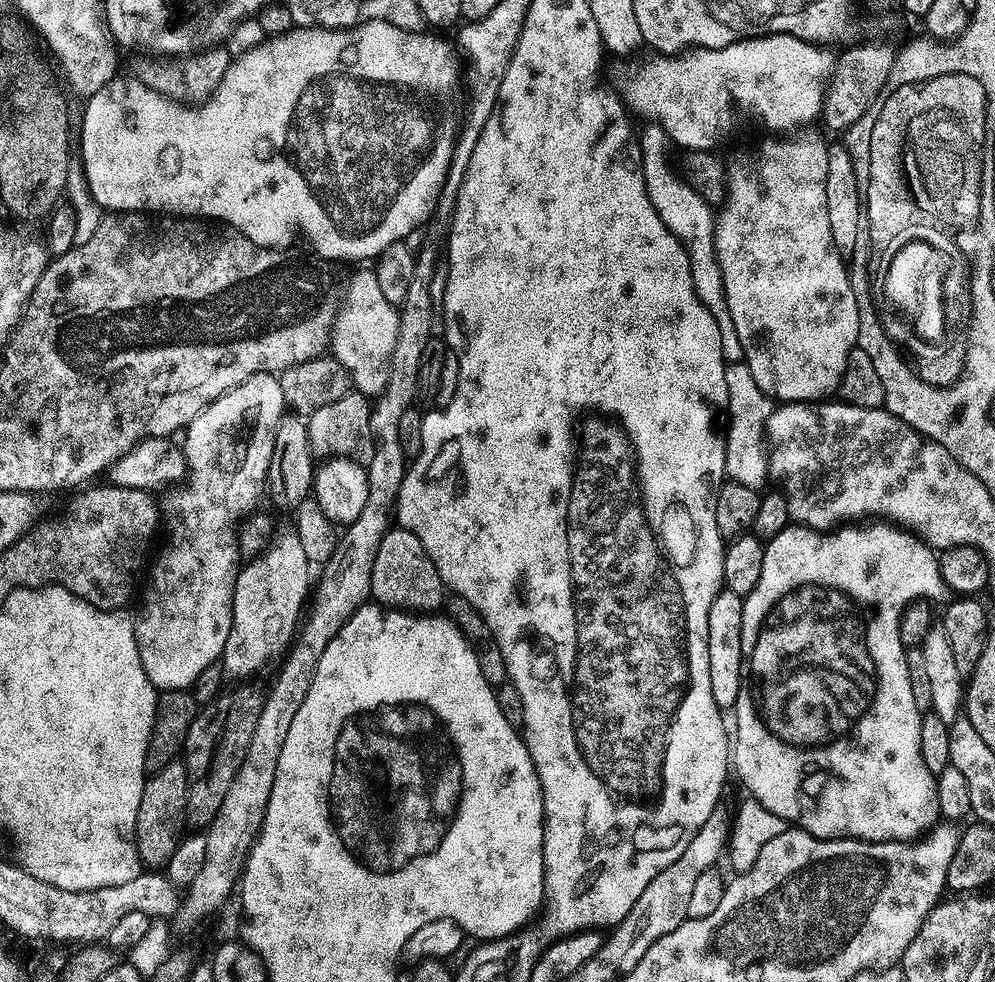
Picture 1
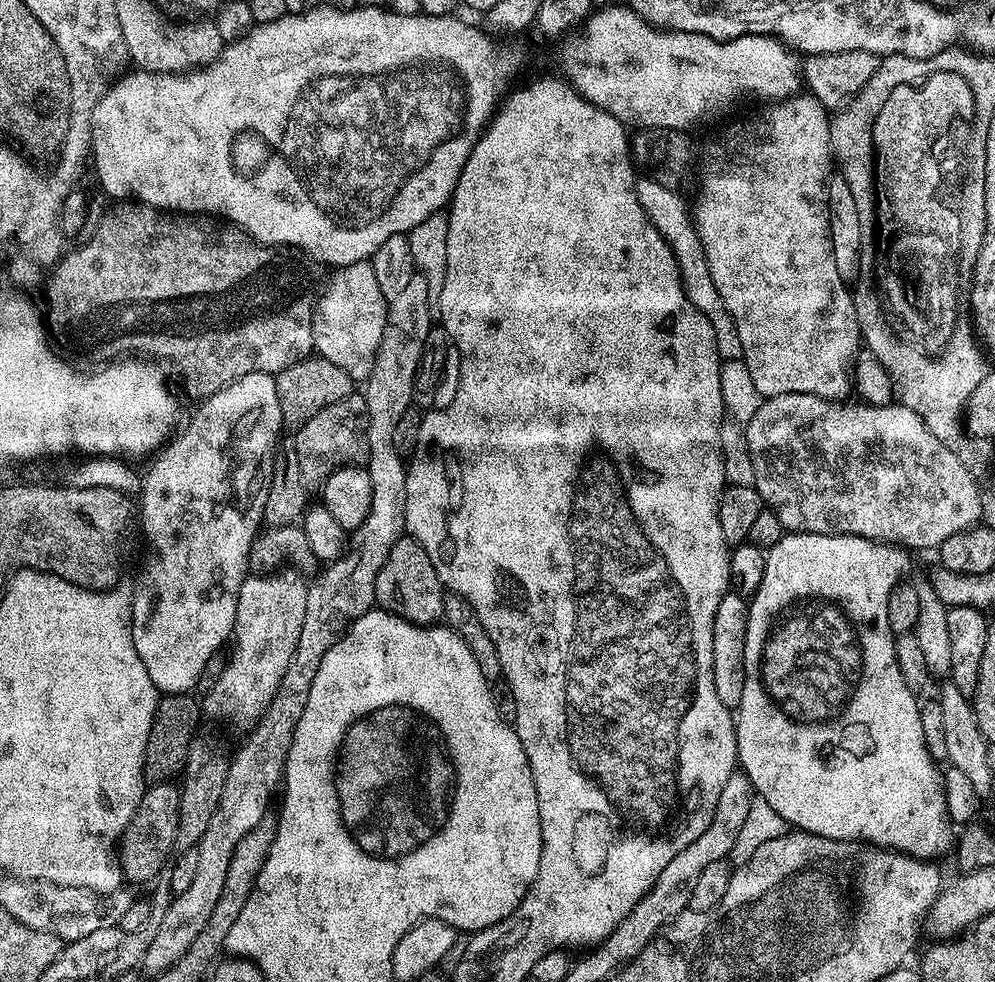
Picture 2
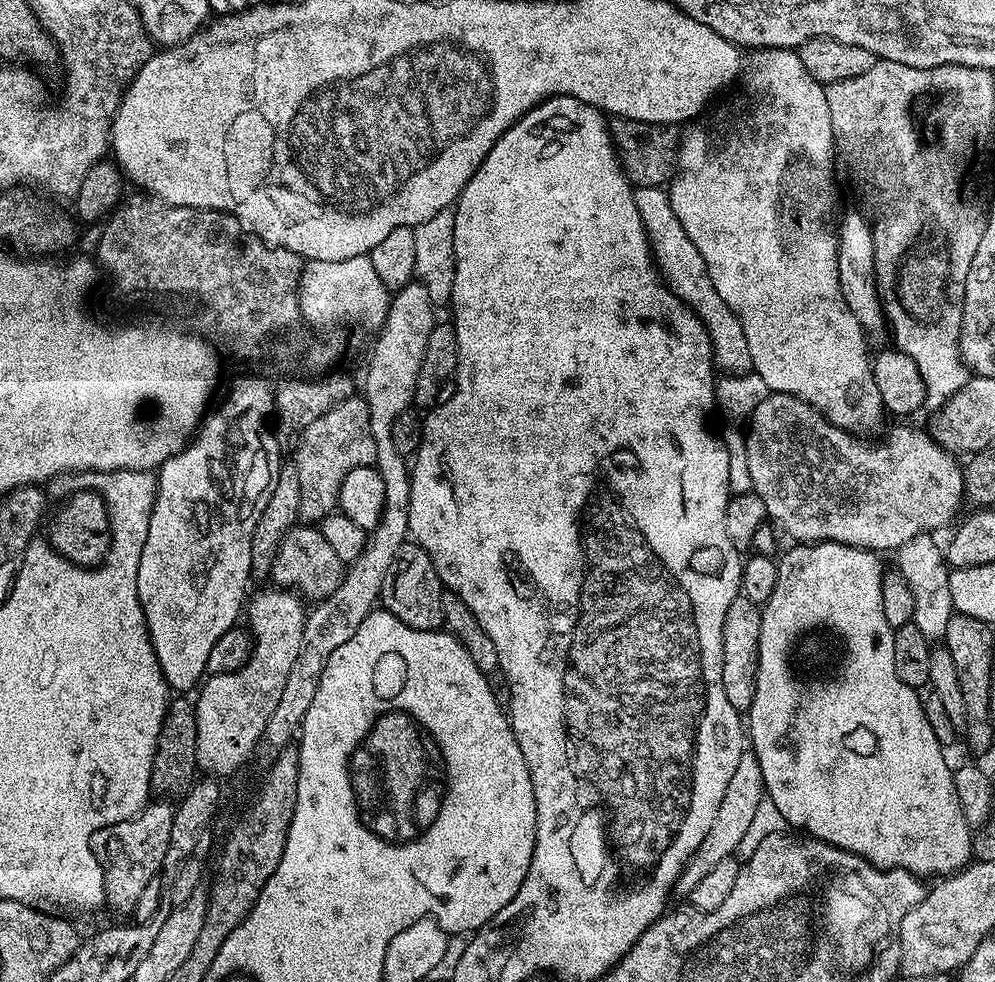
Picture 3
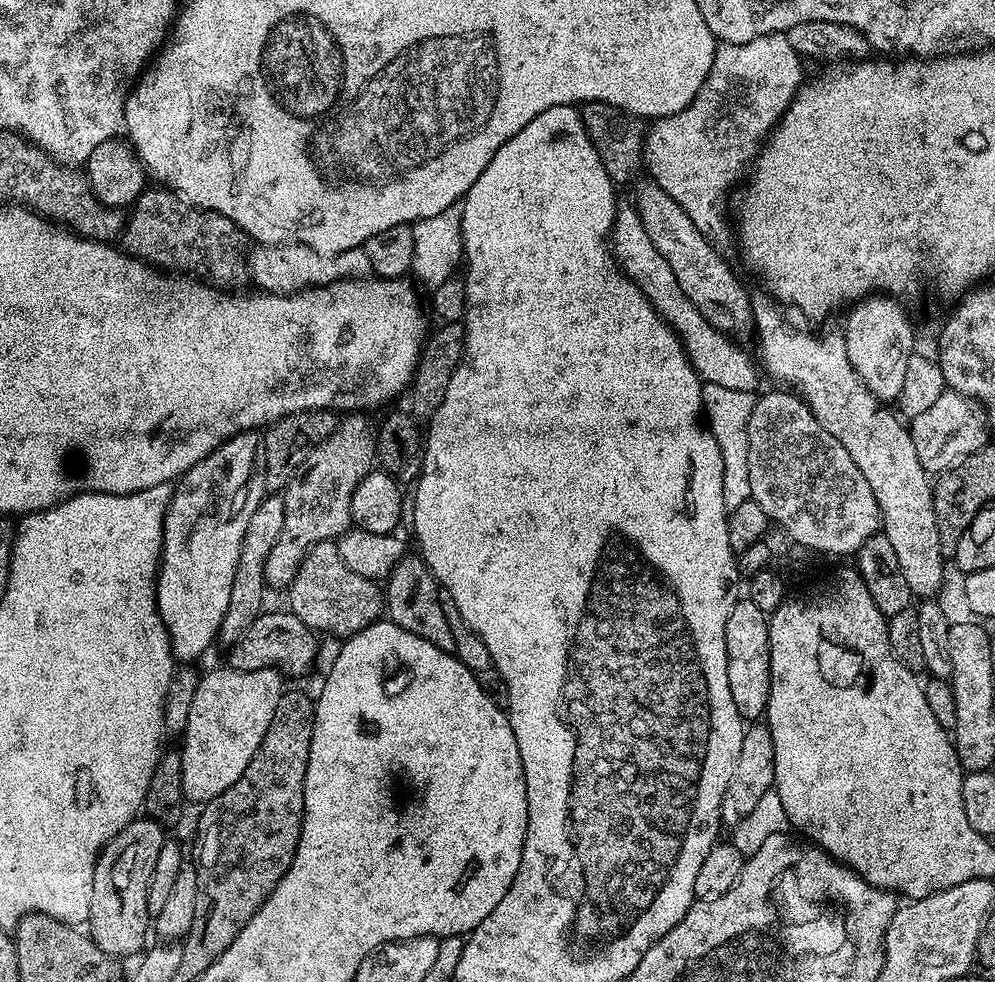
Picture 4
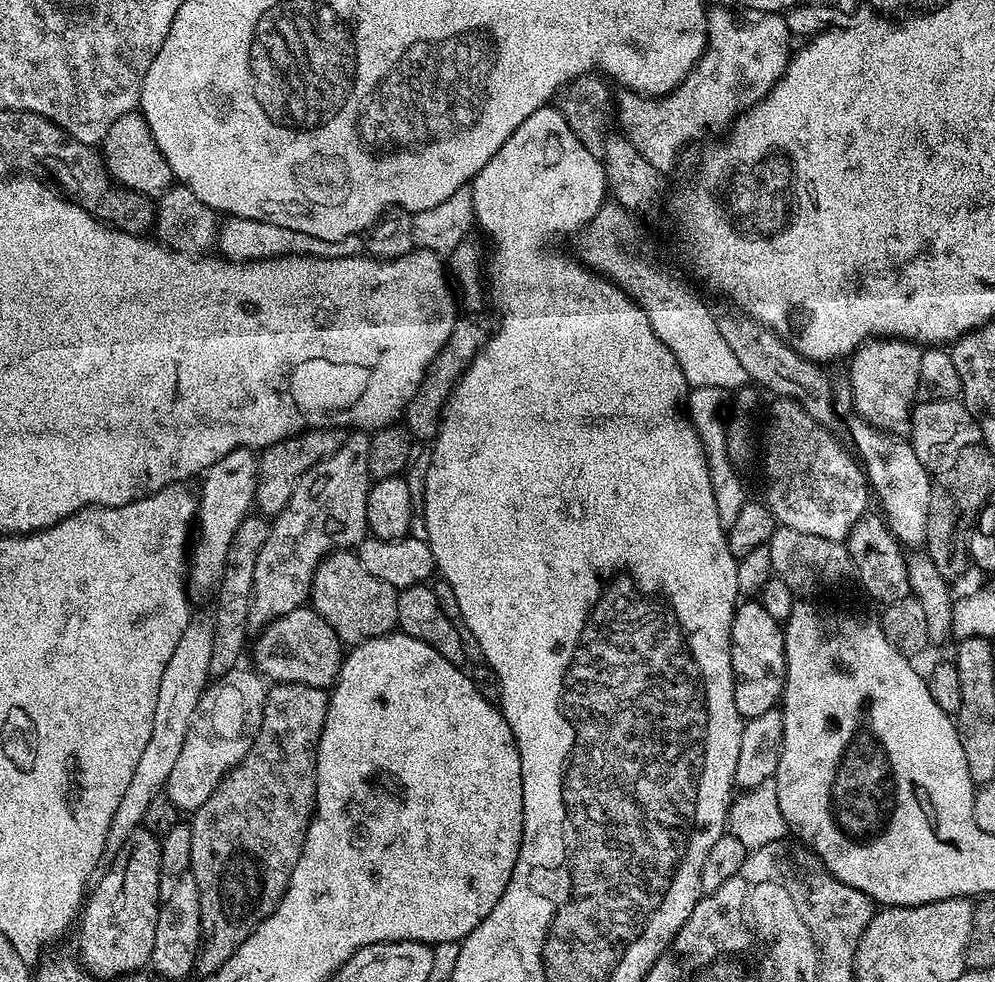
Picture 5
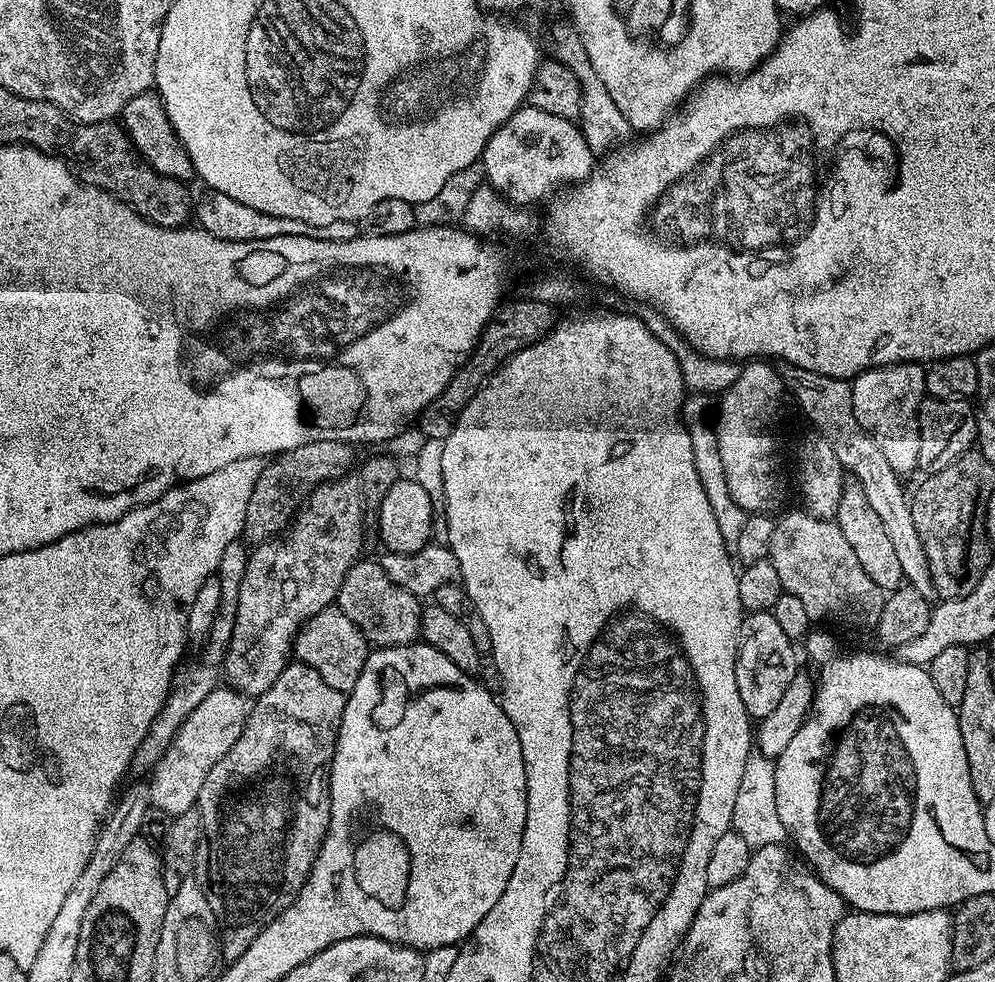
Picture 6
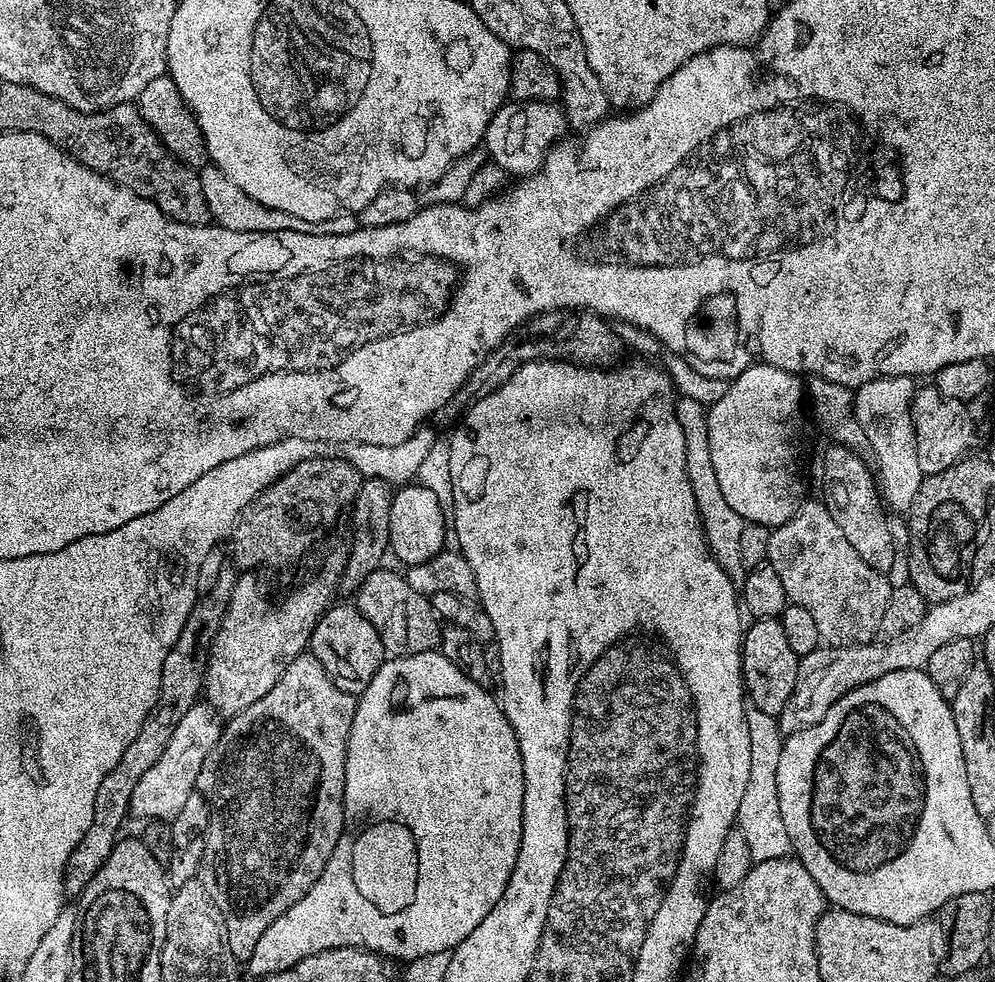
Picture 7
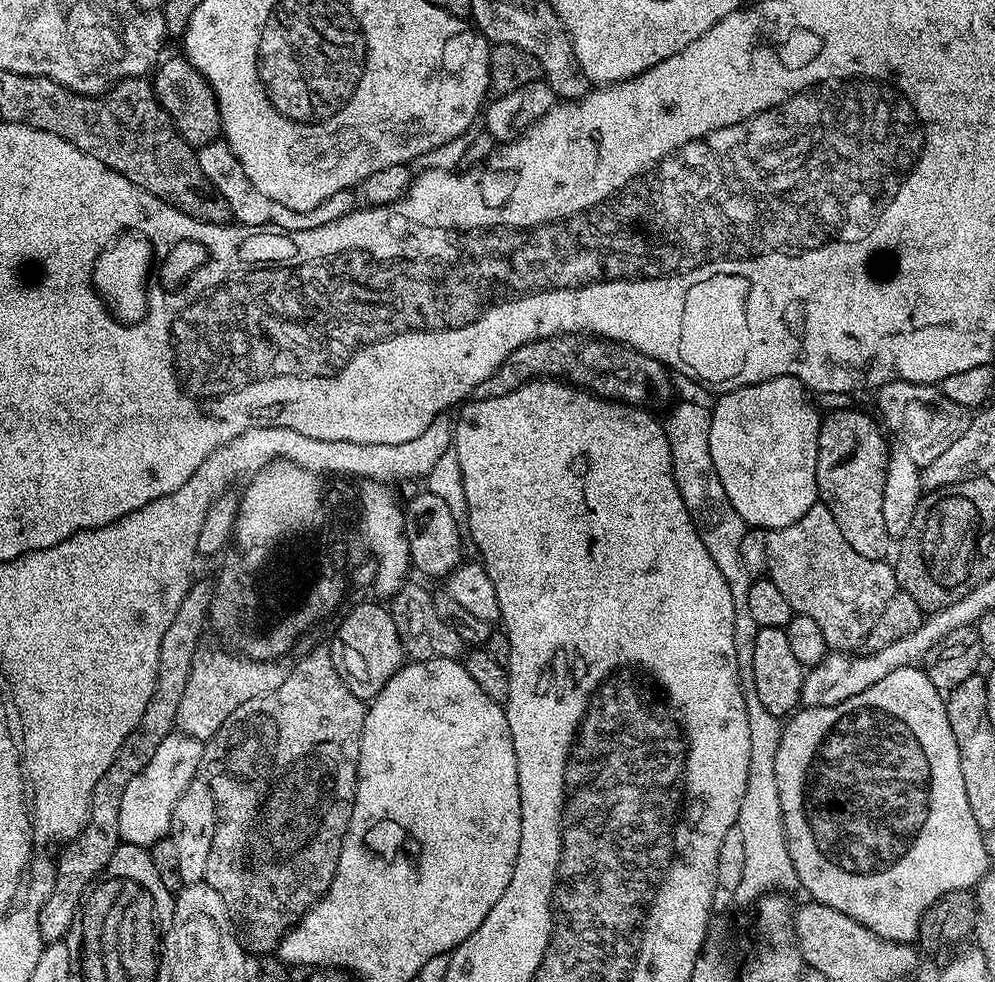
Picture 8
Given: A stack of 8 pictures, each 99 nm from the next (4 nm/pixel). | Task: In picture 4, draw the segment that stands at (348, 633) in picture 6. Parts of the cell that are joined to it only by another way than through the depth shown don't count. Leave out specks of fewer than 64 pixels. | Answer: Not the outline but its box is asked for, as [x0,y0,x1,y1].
[226,610,317,677]

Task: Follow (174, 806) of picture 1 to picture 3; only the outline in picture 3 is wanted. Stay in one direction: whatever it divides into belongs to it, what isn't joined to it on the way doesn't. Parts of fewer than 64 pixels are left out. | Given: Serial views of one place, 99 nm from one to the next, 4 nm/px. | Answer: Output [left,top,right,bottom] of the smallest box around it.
[88,802,174,913]

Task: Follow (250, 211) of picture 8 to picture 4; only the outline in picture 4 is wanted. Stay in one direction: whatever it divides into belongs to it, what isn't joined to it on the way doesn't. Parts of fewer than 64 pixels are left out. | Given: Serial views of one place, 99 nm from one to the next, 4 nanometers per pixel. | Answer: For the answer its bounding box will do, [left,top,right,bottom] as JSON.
[246,243,372,292]

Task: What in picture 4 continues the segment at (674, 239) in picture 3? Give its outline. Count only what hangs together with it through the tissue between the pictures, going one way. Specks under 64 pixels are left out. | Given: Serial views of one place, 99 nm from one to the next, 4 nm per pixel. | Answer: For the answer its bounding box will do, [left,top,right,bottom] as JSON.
[610,203,760,392]

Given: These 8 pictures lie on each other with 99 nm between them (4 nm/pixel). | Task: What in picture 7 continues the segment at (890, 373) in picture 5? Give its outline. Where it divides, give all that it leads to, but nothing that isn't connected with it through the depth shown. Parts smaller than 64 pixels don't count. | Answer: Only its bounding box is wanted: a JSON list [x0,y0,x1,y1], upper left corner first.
[854,376,925,514]

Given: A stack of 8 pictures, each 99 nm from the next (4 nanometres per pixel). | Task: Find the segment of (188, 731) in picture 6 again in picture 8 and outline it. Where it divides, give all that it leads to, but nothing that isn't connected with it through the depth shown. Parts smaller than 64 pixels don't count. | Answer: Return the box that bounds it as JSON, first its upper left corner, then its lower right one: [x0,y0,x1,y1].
[118,730,205,849]

